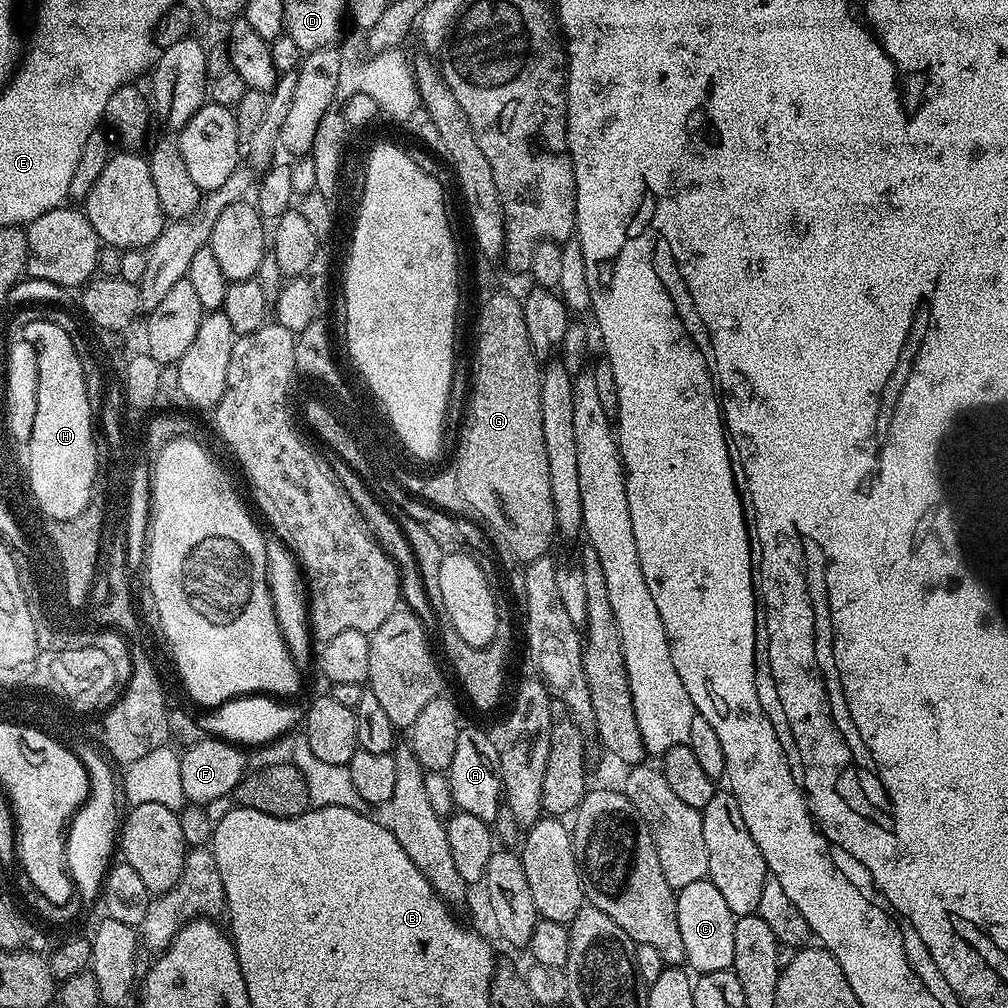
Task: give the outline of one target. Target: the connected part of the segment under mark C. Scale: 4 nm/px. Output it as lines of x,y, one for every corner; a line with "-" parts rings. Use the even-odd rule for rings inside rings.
707,878
690,882
690,886
676,892
676,905
678,930
682,934
682,946
686,946
687,967
696,974
729,971
734,962
734,926
738,918
730,906
726,906
718,886

